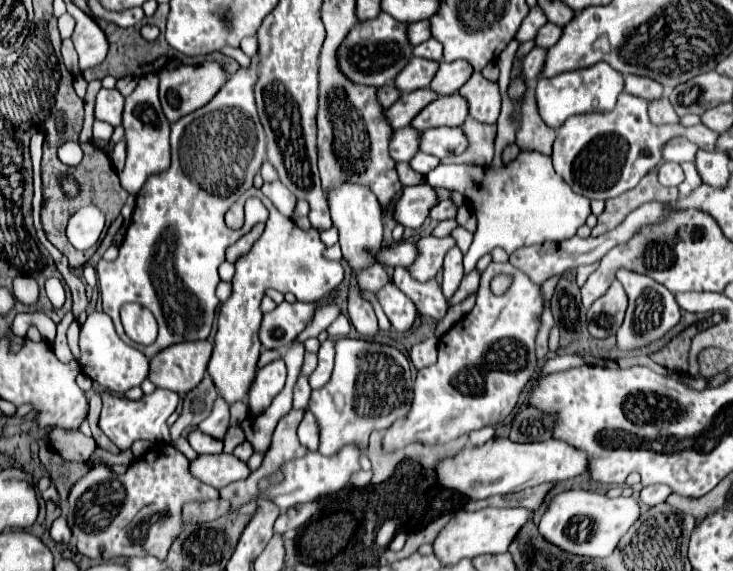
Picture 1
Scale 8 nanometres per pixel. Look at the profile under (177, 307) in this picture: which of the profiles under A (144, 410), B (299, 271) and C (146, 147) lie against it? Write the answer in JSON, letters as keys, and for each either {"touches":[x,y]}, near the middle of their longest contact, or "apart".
{"A":"apart","B":{"touches":[266,208]},"C":{"touches":[168,166]}}

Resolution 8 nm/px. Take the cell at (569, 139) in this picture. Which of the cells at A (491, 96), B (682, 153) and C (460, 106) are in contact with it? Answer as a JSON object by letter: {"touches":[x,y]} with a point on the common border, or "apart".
{"A":"apart","B":{"touches":[673,137]},"C":"apart"}

